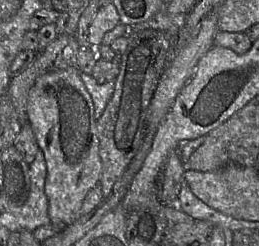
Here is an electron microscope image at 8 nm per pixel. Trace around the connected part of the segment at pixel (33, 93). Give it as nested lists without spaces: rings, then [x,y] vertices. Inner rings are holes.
[[[79,69],[54,70],[39,76],[28,94],[27,117],[45,156],[49,217],[62,230],[80,217],[84,199],[100,183],[102,173],[94,104]]]

